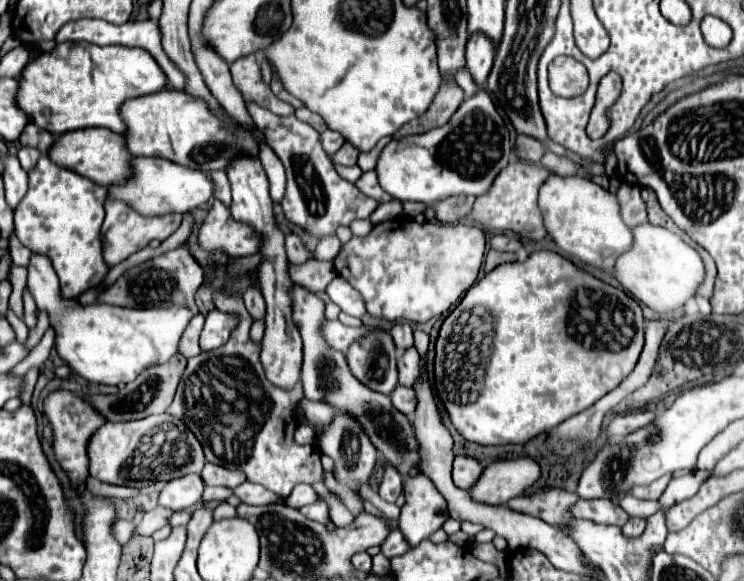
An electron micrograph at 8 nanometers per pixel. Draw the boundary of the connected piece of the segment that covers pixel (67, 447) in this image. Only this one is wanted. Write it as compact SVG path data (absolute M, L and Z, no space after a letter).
M57 389L51 391L45 401L43 401L43 411L53 427L53 449L55 449L55 457L59 461L59 465L69 473L71 477L71 485L83 493L85 491L85 477L87 477L87 467L89 467L89 459L87 459L87 451L85 445L89 443L89 435L93 435L93 431L97 431L97 427L101 427L107 419L97 413L97 409L87 403L79 393L73 391L65 391L65 389Z

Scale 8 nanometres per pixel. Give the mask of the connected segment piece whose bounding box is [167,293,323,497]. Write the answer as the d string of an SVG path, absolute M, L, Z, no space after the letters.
M215 293L215 305L235 315L239 323L223 347L189 359L167 413L181 419L199 439L209 463L239 469L247 475L247 481L259 483L277 495L287 497L299 483L321 481L321 453L313 445L297 445L293 441L297 429L293 409L303 397L301 383L289 391L281 391L265 379L259 363L261 347L249 339L253 319L241 297Z

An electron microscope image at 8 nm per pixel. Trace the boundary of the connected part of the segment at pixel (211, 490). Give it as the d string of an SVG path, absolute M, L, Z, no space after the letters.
M205 487L203 493L203 501L225 501L233 495L233 491L229 487Z

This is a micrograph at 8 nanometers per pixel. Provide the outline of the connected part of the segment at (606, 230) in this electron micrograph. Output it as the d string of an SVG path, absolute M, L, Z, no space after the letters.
M551 173L539 189L539 209L543 213L547 233L565 253L601 267L611 275L617 255L629 251L633 243L633 233L621 219L617 197L581 175L561 177Z

